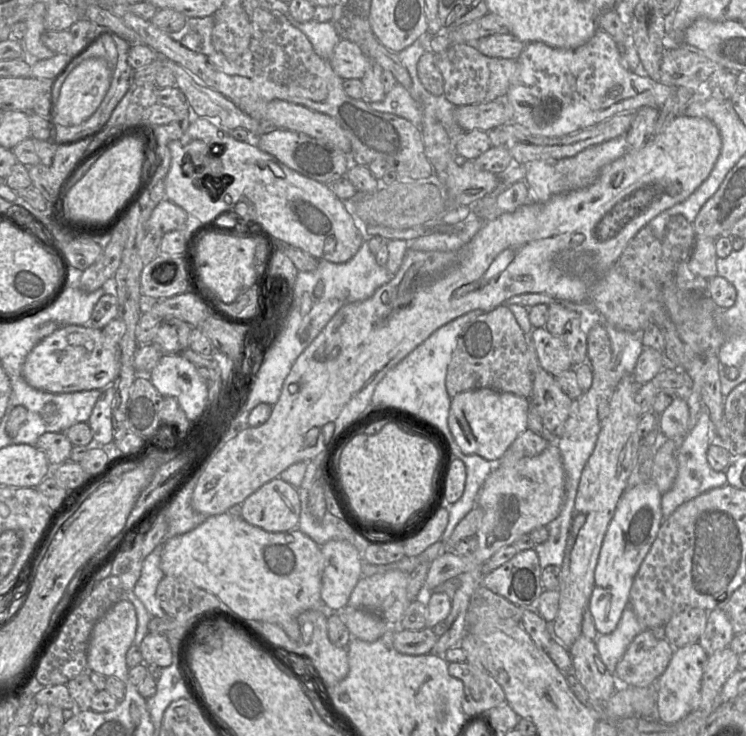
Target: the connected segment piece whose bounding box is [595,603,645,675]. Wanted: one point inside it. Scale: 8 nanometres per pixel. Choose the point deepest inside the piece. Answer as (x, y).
(611, 647)

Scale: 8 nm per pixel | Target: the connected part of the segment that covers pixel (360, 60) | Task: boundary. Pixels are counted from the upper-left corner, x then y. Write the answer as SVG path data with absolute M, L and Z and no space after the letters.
M340 40L329 58L333 71L345 79L361 79L368 68L368 58L361 48L348 40Z

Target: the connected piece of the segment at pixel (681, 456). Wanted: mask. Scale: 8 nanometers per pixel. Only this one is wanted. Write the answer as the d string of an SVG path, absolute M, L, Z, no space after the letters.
M702 401L702 407L695 427L680 440L677 451L678 471L673 486L662 495L661 509L663 520L669 517L679 506L685 502L711 490L722 487L727 483L725 471L713 470L707 460L707 450L712 443L712 427L708 408Z

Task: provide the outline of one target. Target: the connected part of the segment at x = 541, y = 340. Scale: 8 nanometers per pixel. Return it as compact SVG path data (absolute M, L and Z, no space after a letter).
M540 327L533 329L532 338L539 363L548 373L557 376L574 368L570 352L559 337Z

